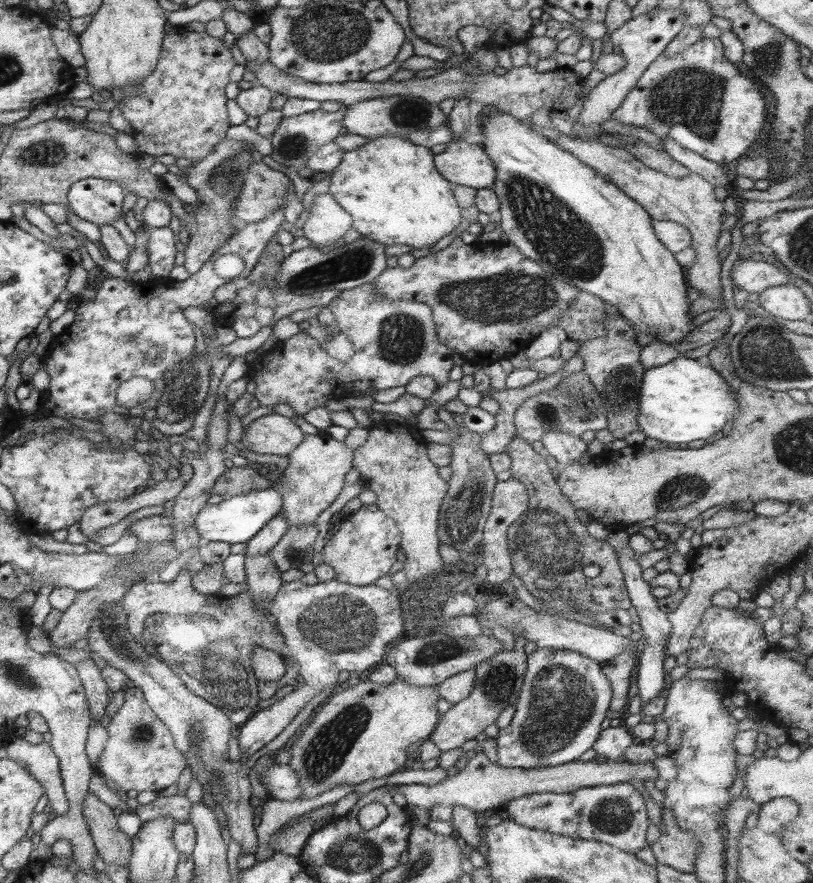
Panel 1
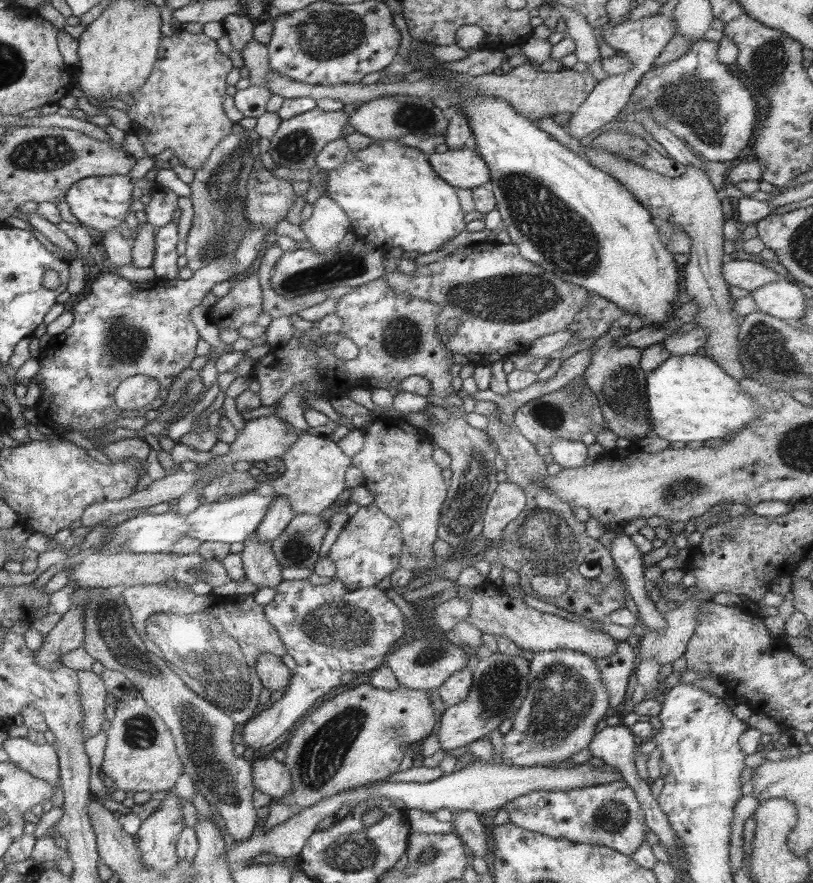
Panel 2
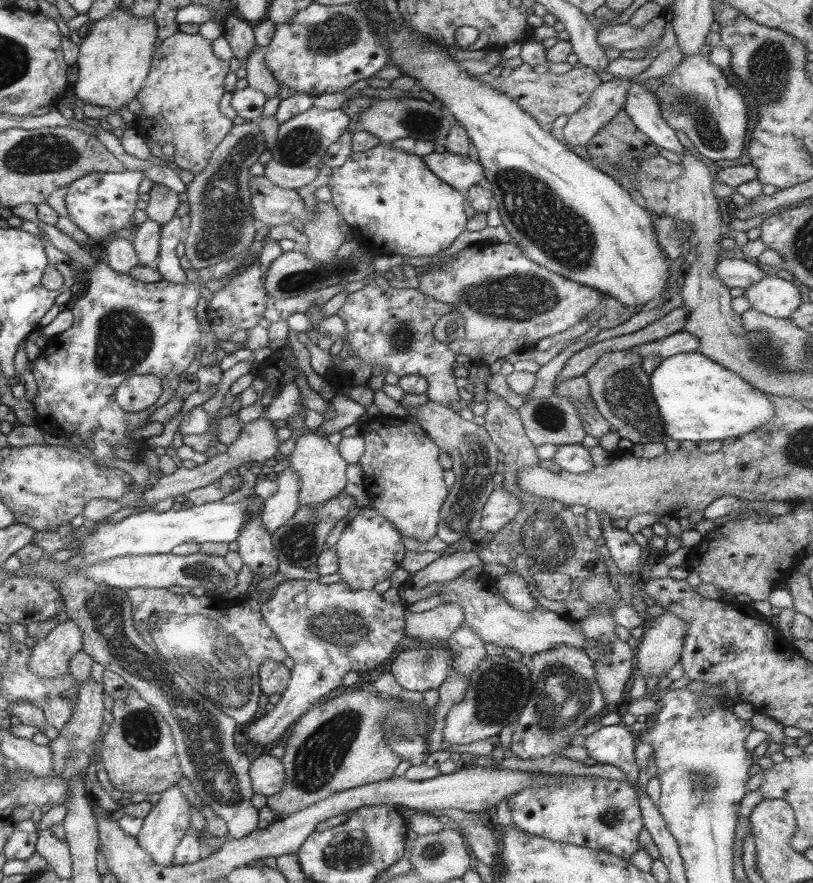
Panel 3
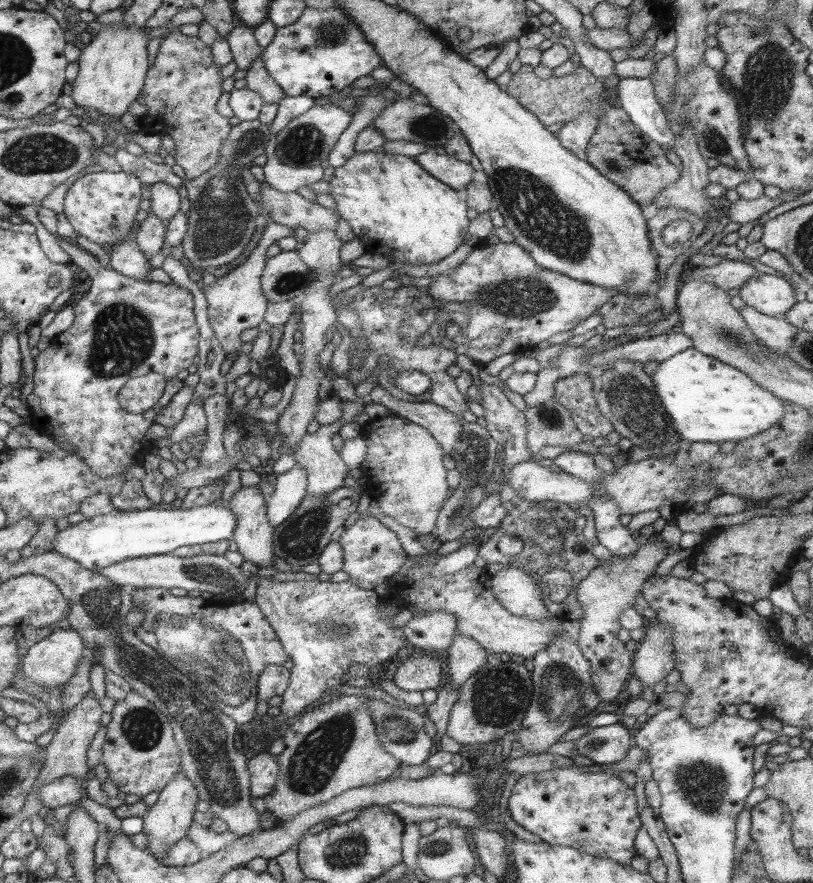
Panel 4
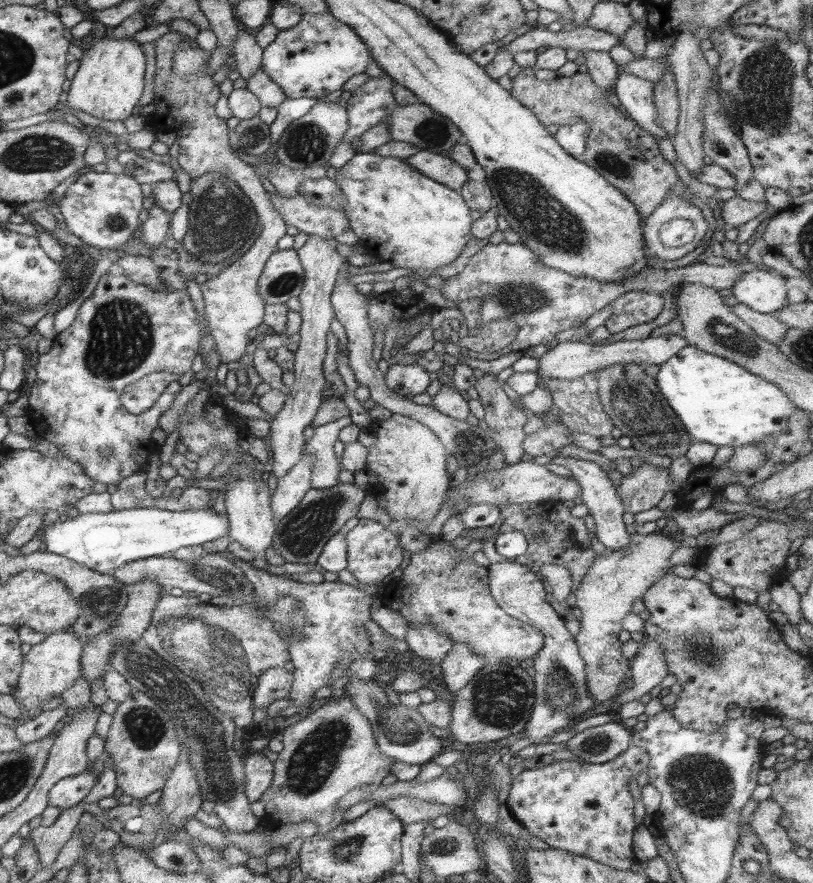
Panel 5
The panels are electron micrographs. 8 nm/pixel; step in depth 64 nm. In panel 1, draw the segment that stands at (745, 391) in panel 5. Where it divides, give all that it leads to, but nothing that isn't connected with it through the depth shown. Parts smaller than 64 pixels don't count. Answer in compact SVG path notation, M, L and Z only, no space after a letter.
M673 358L663 366L643 372L635 408L635 432L643 432L647 440L663 446L707 440L715 432L721 432L727 420L735 420L735 408L737 402L727 392L721 376L711 370L705 360Z

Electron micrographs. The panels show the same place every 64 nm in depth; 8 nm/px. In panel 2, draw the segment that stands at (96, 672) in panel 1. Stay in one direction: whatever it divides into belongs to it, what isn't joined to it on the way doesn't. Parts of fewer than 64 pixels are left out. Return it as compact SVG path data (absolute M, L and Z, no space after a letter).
M81 668L79 672L79 690L81 690L81 702L85 712L83 730L87 730L87 736L97 734L101 728L101 722L105 720L105 708L107 708L107 690L99 674L93 674L91 668Z

